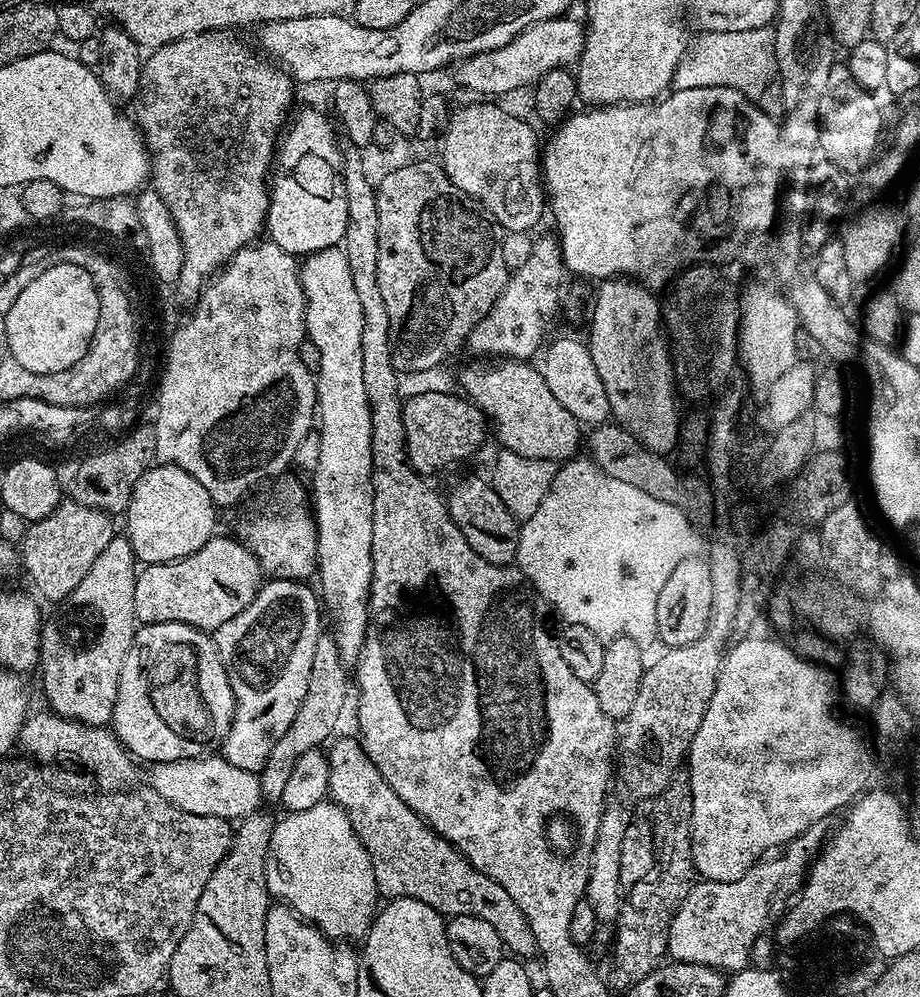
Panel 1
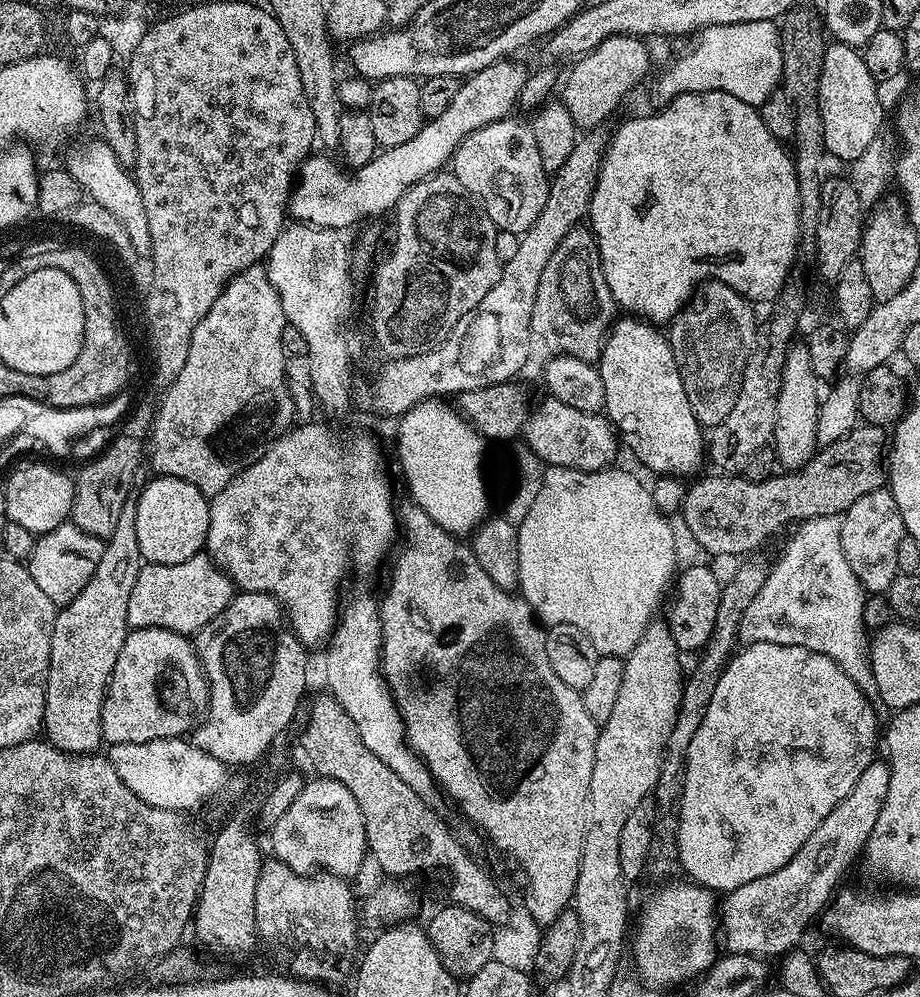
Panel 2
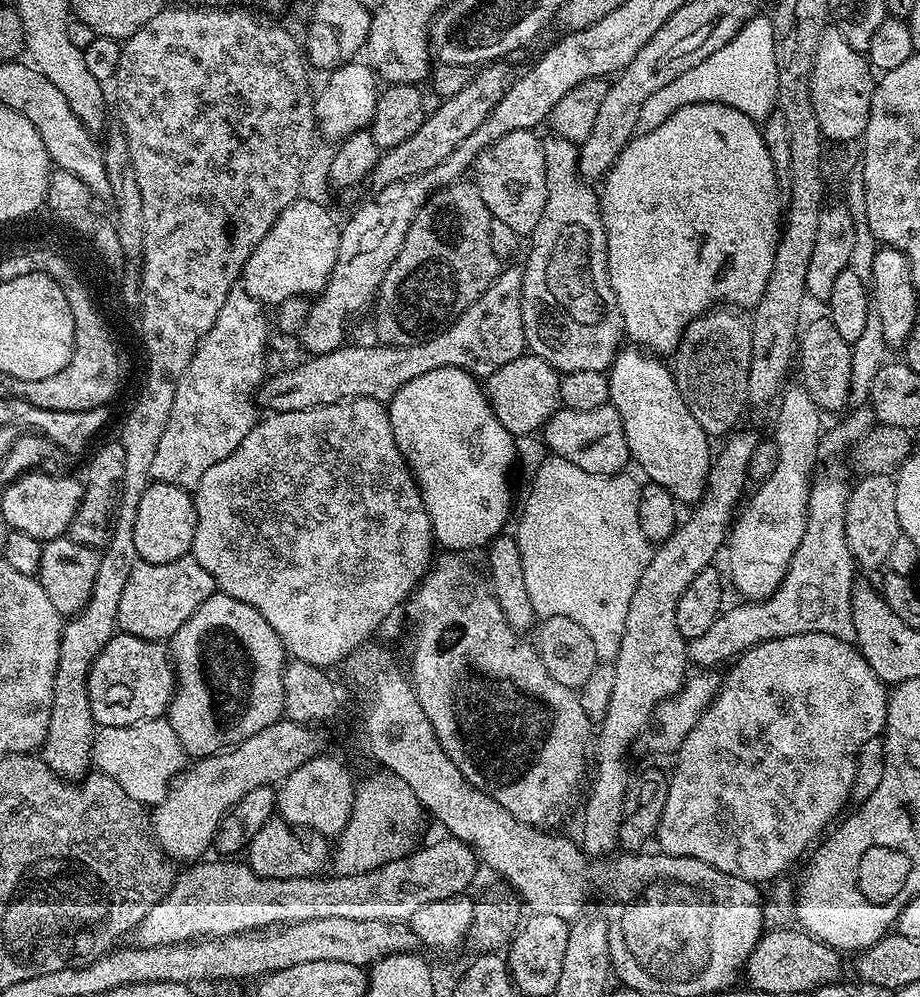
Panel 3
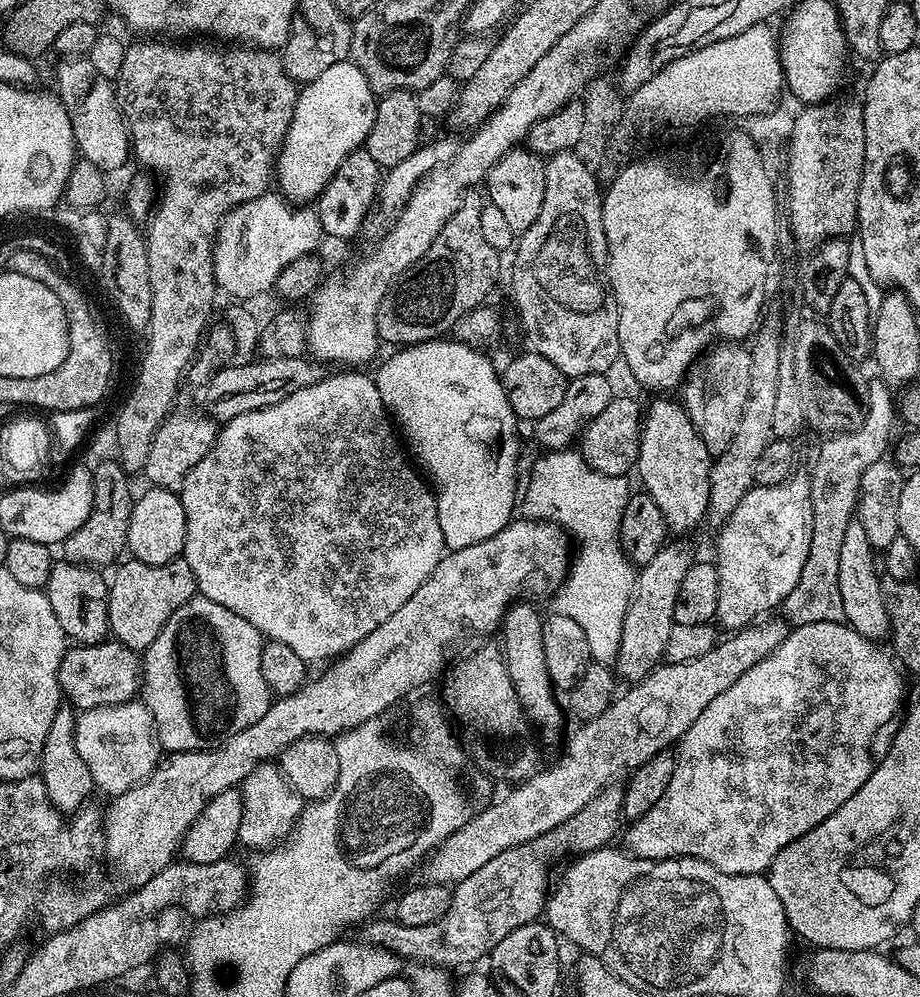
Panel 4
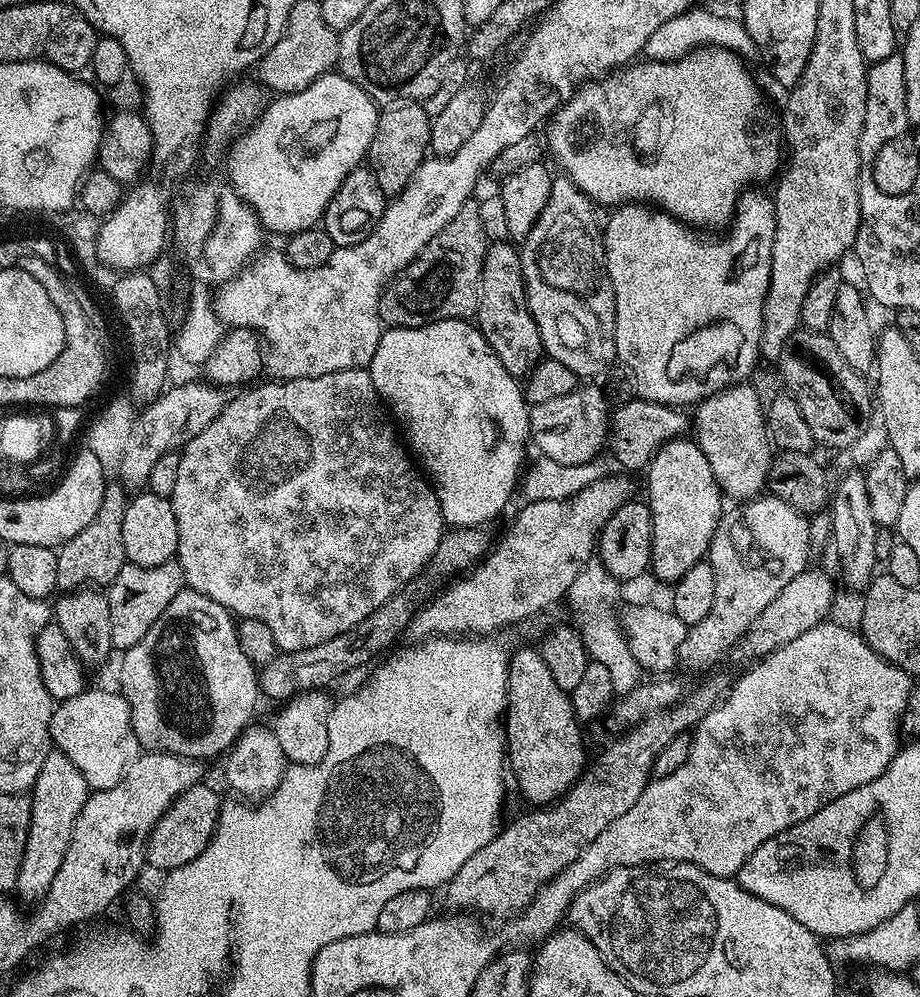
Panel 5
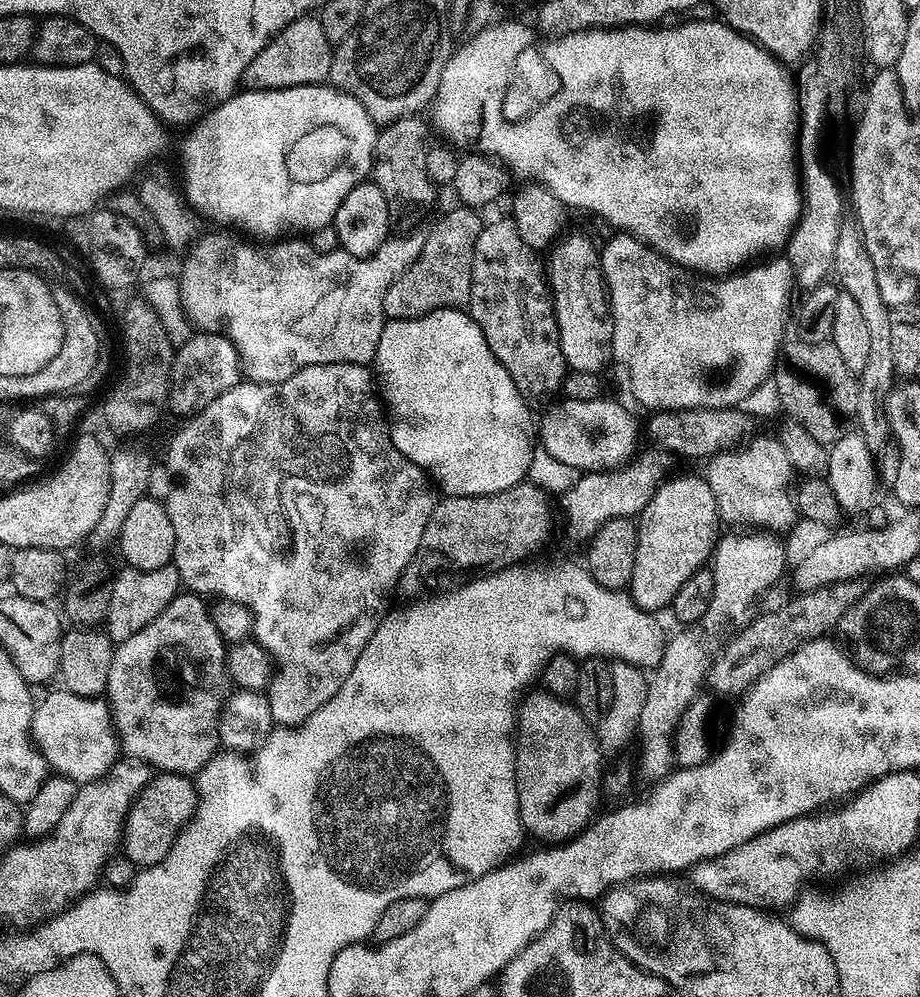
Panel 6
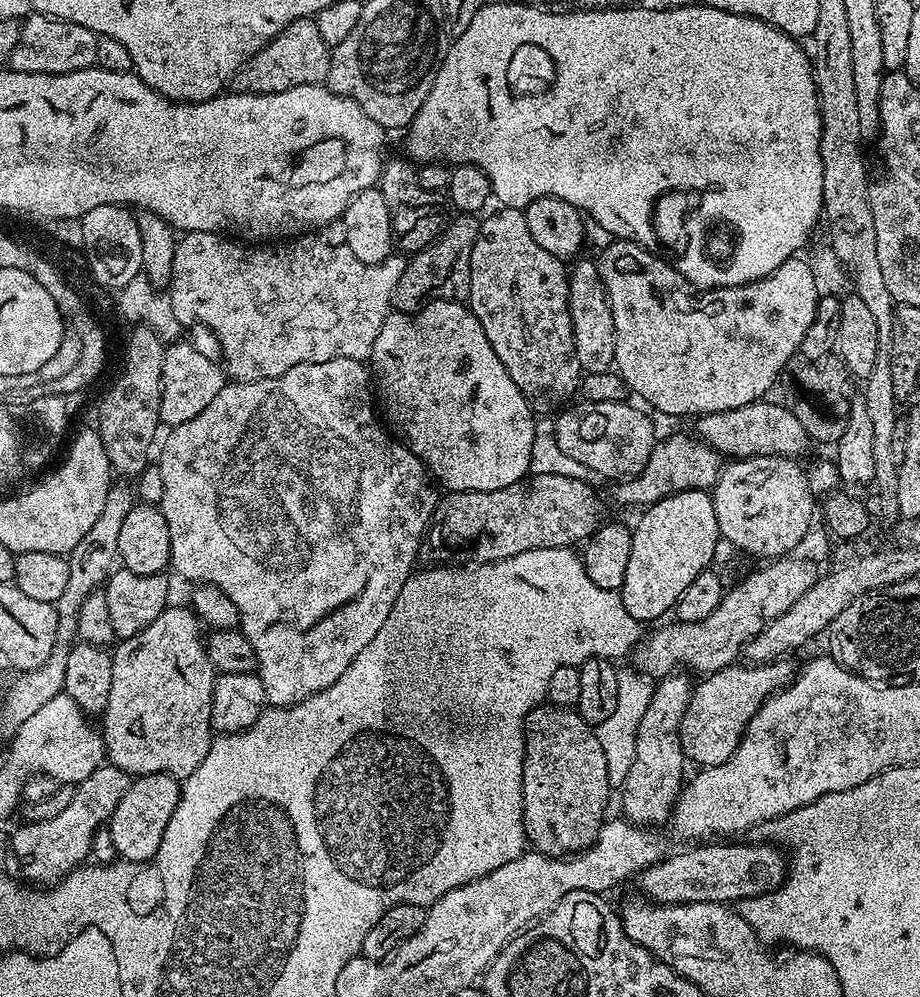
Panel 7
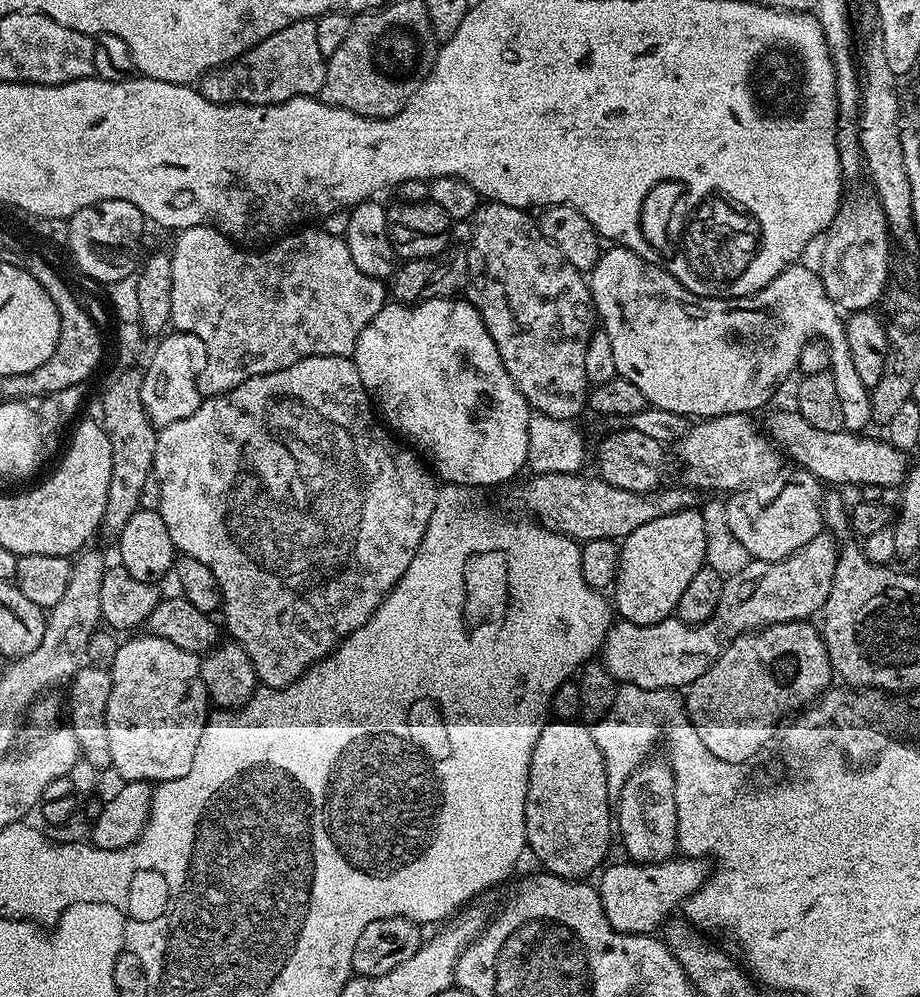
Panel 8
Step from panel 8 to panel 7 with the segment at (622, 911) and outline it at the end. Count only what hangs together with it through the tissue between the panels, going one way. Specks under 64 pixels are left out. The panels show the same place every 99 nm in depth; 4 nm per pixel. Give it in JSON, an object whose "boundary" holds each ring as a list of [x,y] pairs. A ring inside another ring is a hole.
{"boundary":[[[700,842],[689,847],[689,852],[665,855],[660,863],[639,873],[641,890],[649,901],[657,904],[728,904],[773,892],[783,884],[786,856],[781,849],[767,842],[732,843],[736,842]]]}

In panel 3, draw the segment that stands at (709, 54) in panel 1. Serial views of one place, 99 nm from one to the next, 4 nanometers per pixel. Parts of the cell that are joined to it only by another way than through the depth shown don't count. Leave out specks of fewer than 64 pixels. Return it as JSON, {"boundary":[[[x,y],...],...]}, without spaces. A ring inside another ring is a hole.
{"boundary":[[[755,16],[740,28],[740,32],[722,50],[703,59],[698,66],[678,75],[662,89],[656,90],[642,102],[637,116],[637,127],[643,132],[656,129],[675,110],[682,106],[714,101],[740,110],[752,120],[760,122],[778,104],[777,59],[774,58],[774,30],[769,17]]]}

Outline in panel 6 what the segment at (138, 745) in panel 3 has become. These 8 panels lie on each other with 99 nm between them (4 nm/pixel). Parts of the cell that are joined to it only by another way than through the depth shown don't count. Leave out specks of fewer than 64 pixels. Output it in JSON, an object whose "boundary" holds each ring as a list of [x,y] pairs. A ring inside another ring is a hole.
{"boundary":[[[57,690],[44,701],[35,705],[31,735],[40,754],[44,756],[47,767],[53,773],[75,780],[77,785],[88,784],[92,780],[101,780],[121,755],[120,738],[116,735],[116,723],[107,699],[95,696],[79,696],[73,692]]]}

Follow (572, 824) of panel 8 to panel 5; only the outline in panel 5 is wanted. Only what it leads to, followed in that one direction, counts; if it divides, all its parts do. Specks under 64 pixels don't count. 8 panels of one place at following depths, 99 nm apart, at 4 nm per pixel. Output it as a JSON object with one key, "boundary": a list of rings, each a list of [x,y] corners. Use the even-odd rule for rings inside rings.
{"boundary":[[[539,647],[520,648],[508,662],[506,693],[506,764],[520,792],[532,806],[555,804],[584,774],[590,755],[584,749],[581,721],[572,709],[572,697],[554,682]]]}

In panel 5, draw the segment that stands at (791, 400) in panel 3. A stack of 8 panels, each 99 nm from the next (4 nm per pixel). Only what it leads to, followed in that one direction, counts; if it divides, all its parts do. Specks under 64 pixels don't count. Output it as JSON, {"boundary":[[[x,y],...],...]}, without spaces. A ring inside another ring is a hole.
{"boundary":[[[761,494],[755,500],[741,503],[721,515],[718,526],[714,530],[714,538],[708,547],[707,563],[714,566],[714,606],[710,606],[710,614],[702,618],[702,622],[689,627],[680,652],[678,661],[682,669],[689,668],[692,672],[704,672],[712,668],[724,655],[731,653],[736,643],[752,629],[754,618],[778,598],[781,590],[794,582],[798,574],[809,567],[808,543],[814,540],[810,531],[810,520],[786,502],[774,495]]]}

